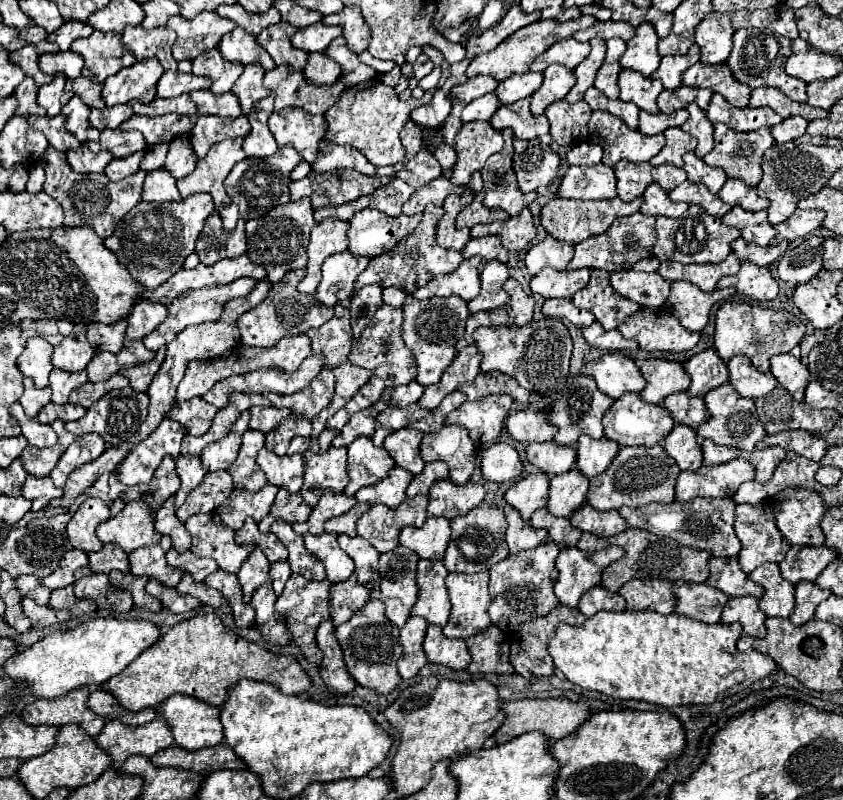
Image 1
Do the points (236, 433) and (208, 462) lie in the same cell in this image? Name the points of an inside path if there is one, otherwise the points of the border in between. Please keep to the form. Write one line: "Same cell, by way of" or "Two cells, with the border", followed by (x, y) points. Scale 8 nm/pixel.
Same cell, by way of (225, 450)

